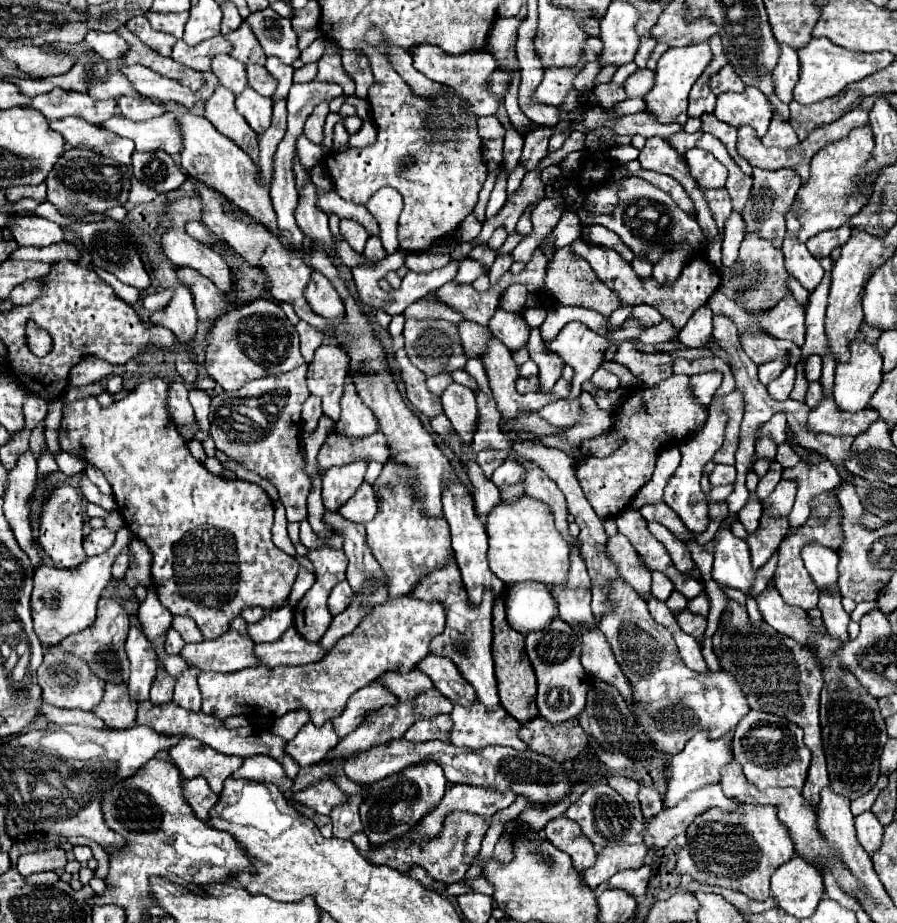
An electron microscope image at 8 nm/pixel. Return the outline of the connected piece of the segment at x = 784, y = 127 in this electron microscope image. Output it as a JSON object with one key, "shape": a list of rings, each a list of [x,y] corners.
{"shape":[[[774,114],[768,132],[762,138],[764,146],[778,146],[778,148],[792,148],[796,146],[800,140],[796,136],[796,132],[792,130],[792,126],[788,122],[780,122],[780,116]]]}

